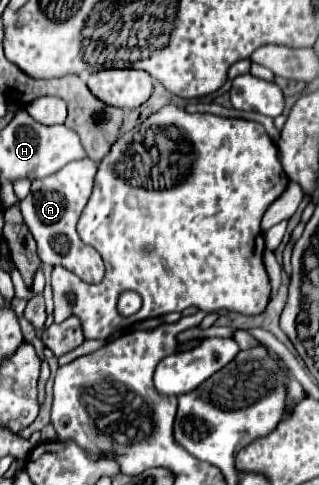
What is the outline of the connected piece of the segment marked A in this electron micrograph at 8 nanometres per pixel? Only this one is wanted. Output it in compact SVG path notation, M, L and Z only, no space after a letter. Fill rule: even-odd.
M90 158L74 160L66 164L60 172L42 180L34 180L30 194L20 202L24 222L28 230L32 232L32 236L36 238L38 256L42 264L62 266L74 272L80 280L90 284L96 284L102 280L104 264L102 264L102 256L98 256L94 248L90 248L88 244L80 240L76 232L76 224L92 194L92 182L94 182L96 170L98 170L98 164ZM60 238L68 238L68 240L60 240Z

